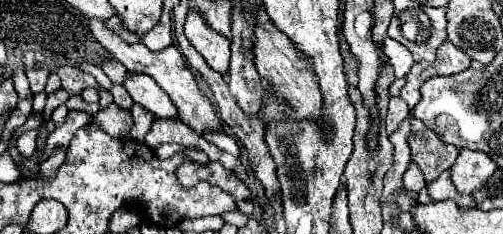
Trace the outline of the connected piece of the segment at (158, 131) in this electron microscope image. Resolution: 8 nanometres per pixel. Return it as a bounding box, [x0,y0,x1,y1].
[146,118,220,160]

